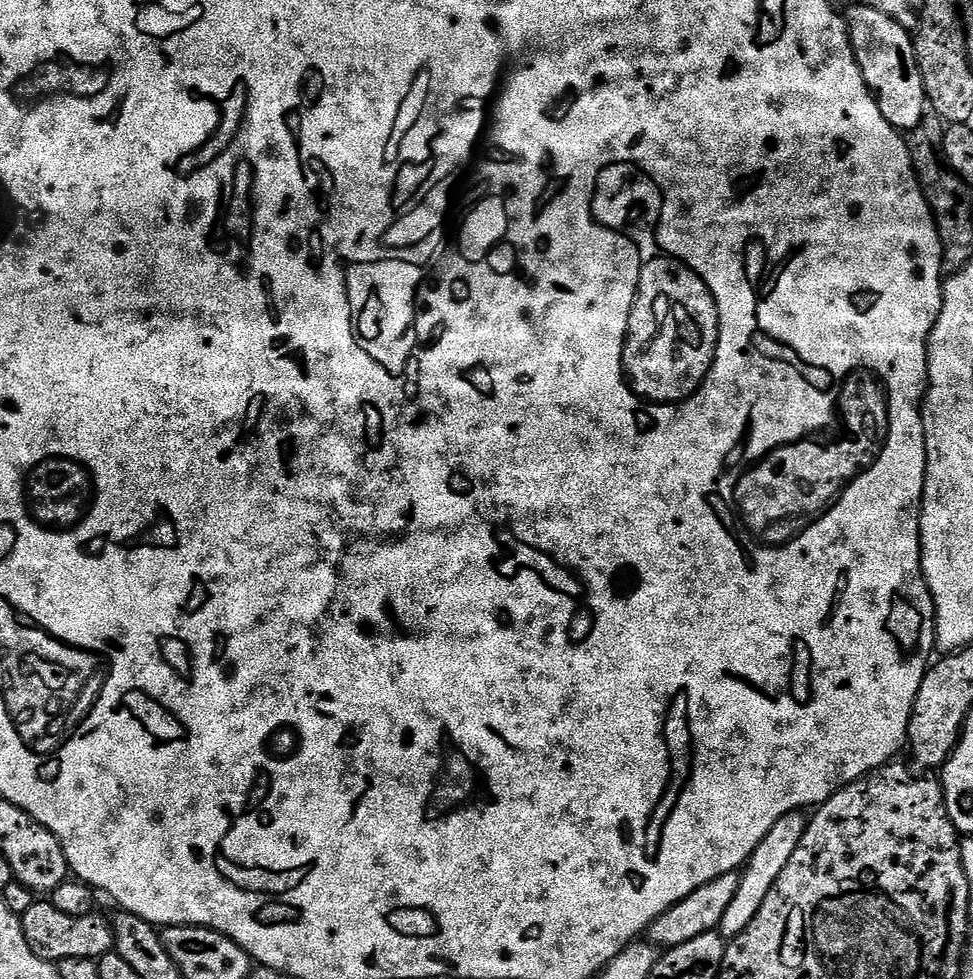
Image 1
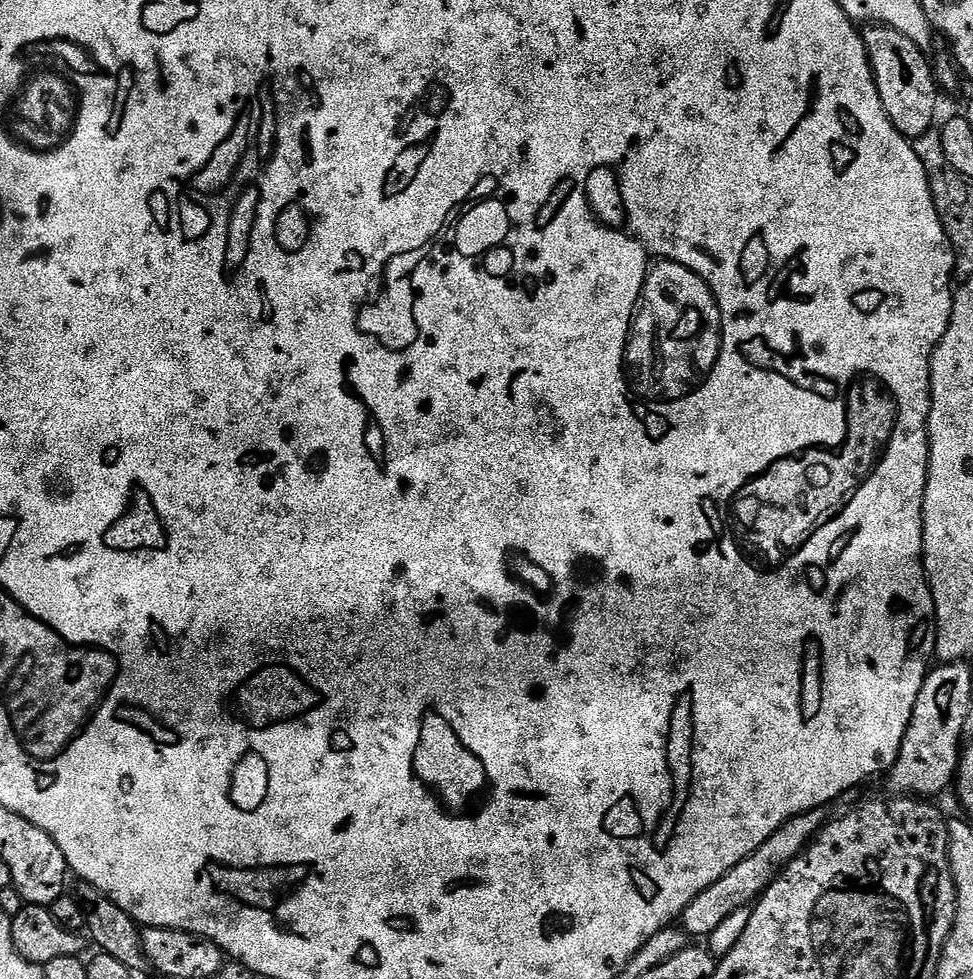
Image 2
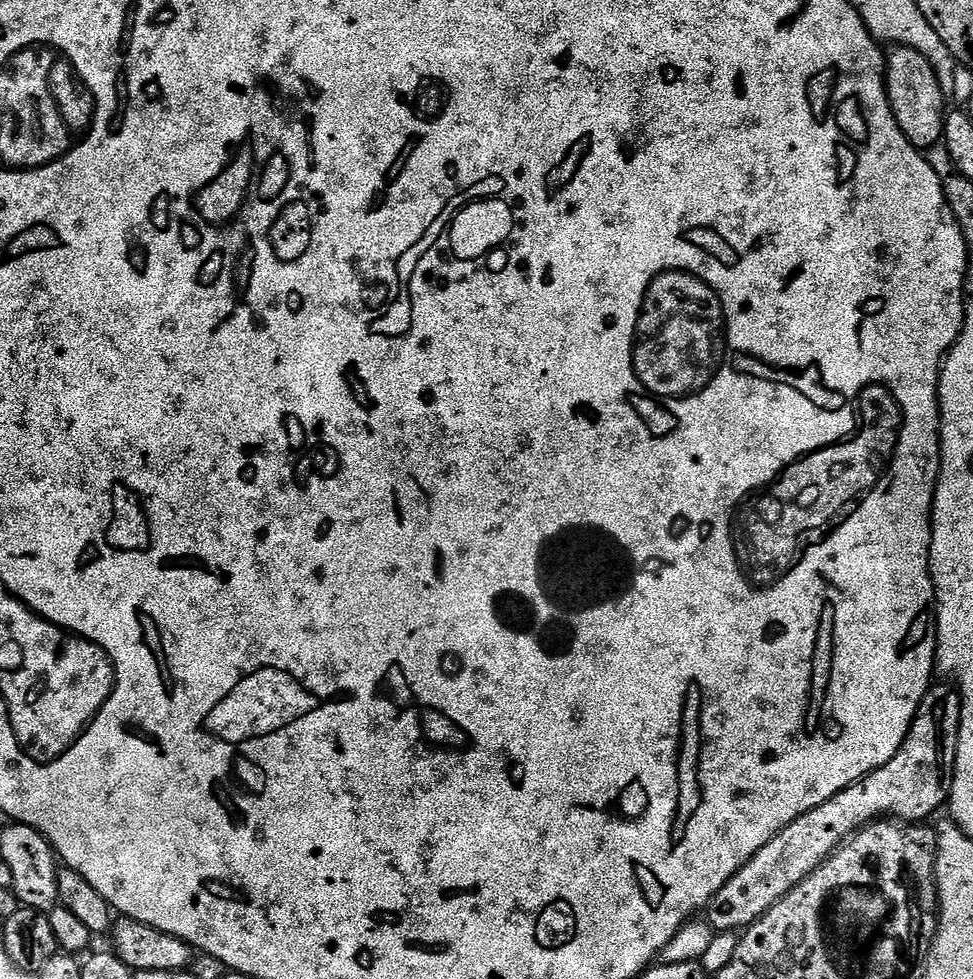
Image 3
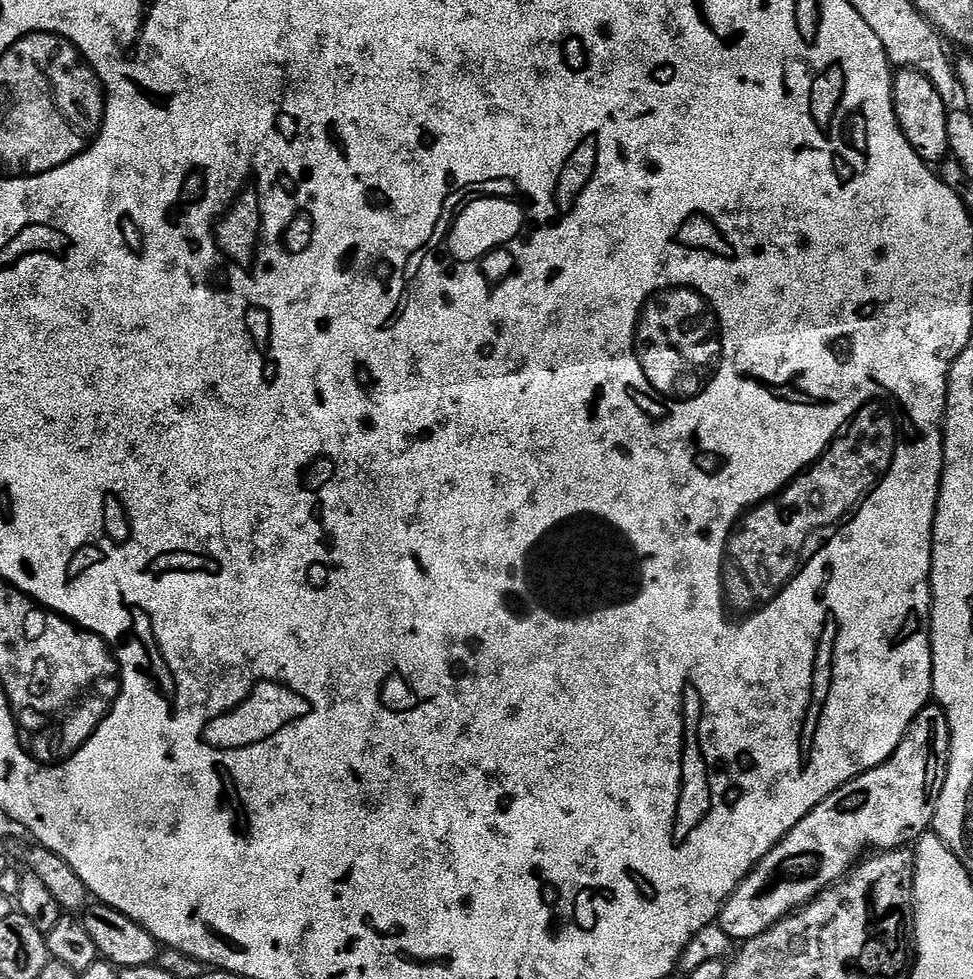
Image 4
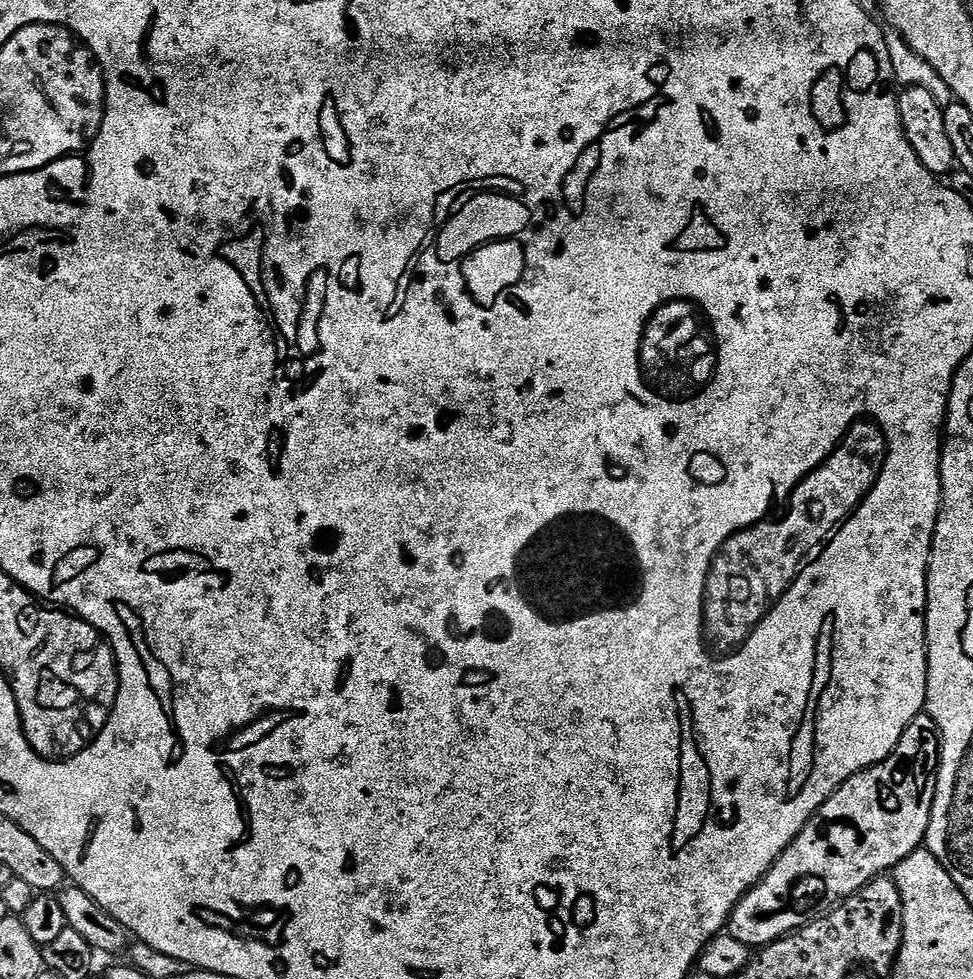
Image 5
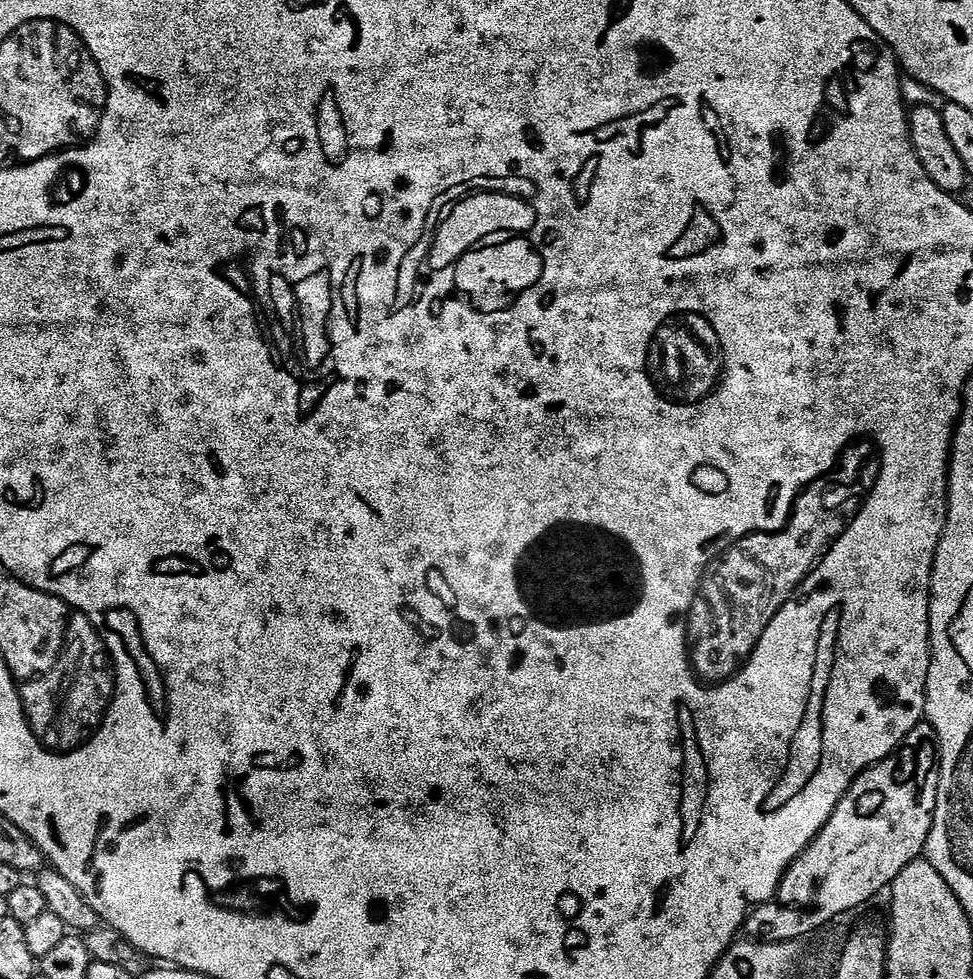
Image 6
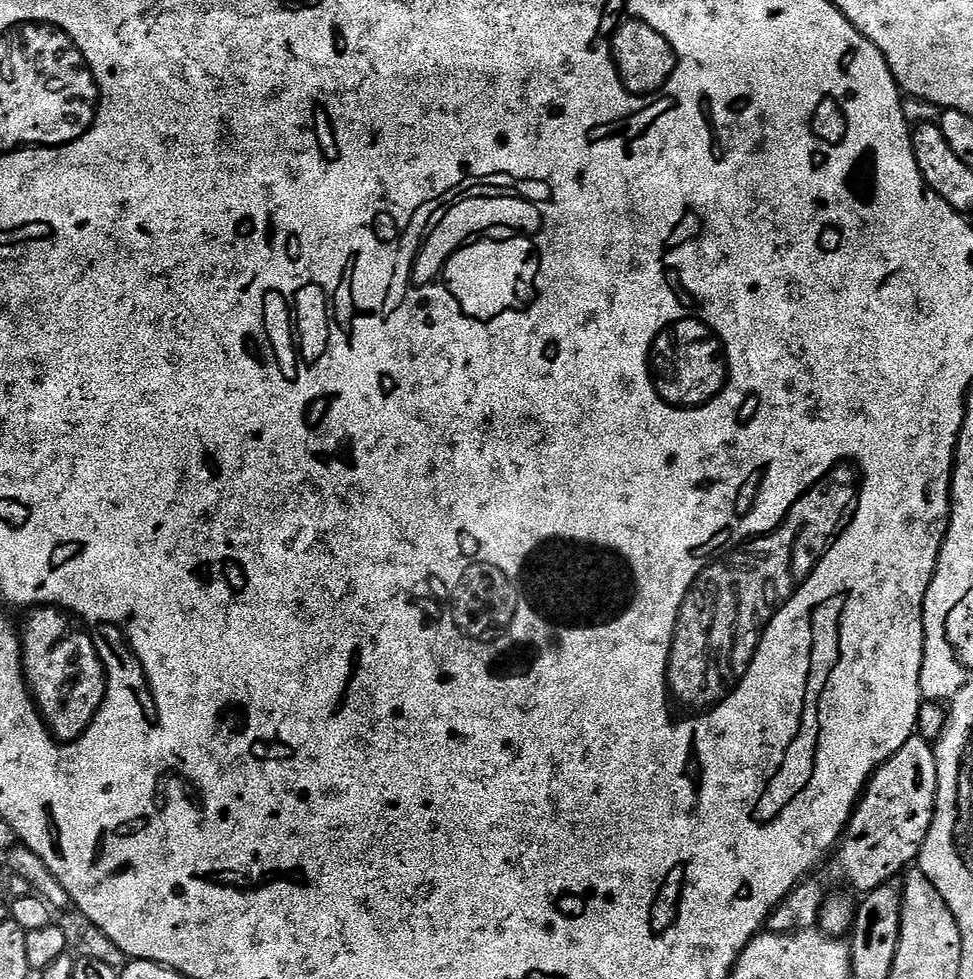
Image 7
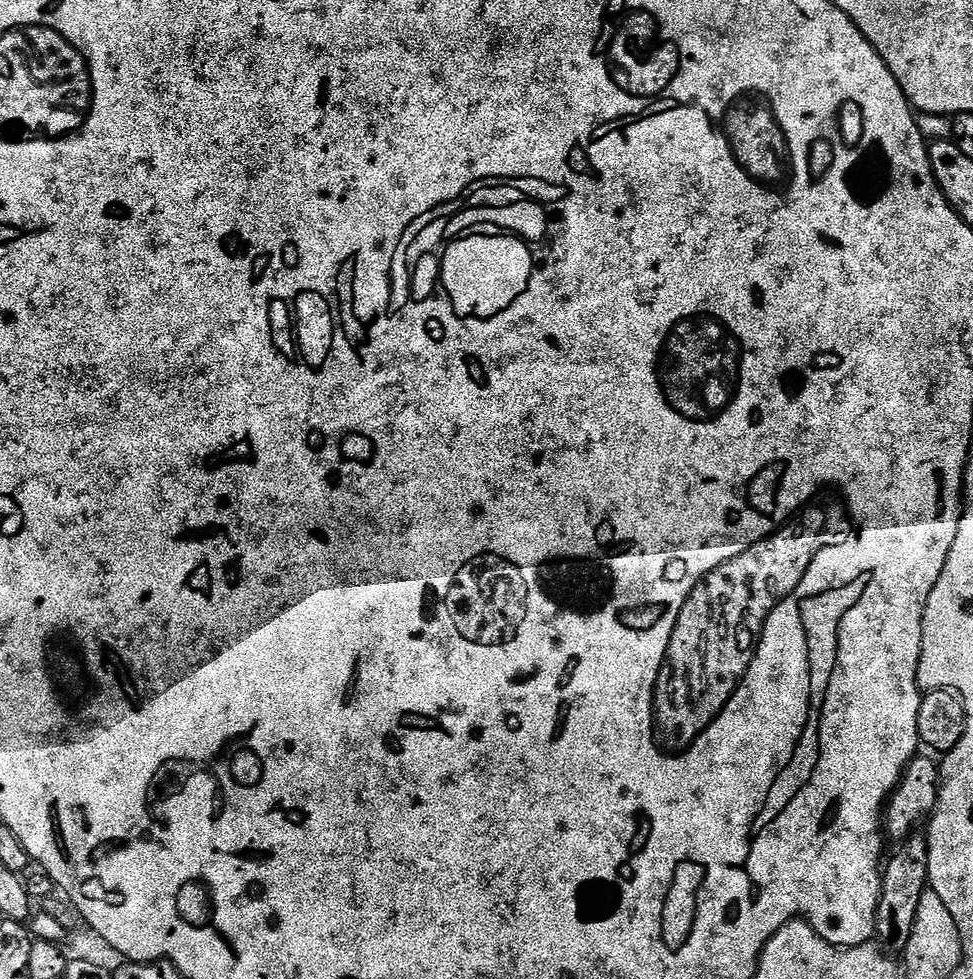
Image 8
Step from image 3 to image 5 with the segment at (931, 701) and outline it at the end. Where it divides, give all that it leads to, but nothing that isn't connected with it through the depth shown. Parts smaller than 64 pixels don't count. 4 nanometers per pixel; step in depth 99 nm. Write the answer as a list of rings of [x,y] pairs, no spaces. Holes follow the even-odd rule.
[[[921,714],[910,722],[896,751],[881,764],[850,777],[825,804],[798,838],[776,859],[774,866],[738,902],[728,920],[727,935],[738,938],[750,950],[767,948],[776,940],[797,932],[814,918],[819,918],[848,897],[860,892],[871,880],[891,873],[905,858],[925,843],[930,814],[936,797],[936,772],[940,768],[940,731],[934,718]]]

